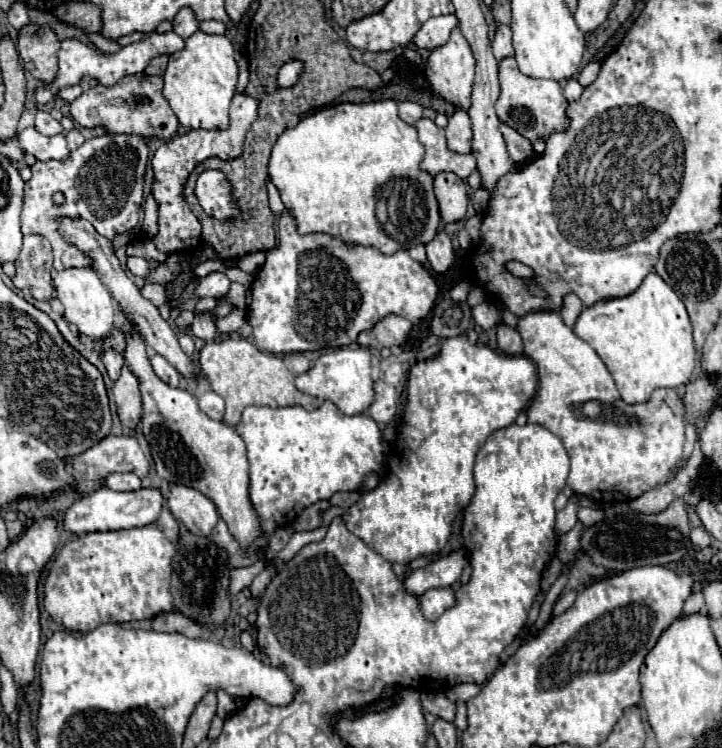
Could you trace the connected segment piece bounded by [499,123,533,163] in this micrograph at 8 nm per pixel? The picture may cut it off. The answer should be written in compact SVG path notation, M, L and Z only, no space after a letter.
M501 123L499 129L501 129L503 137L505 137L507 151L509 151L511 159L515 163L525 163L525 161L529 161L533 157L533 147L531 147L531 143L523 135L519 135L515 129L507 127L505 123Z

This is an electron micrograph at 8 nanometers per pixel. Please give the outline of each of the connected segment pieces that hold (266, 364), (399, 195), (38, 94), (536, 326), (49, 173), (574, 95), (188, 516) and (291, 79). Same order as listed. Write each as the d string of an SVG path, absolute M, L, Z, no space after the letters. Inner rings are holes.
M231 337L225 341L207 343L199 353L199 365L211 389L225 399L223 421L233 427L241 419L241 413L247 405L273 407L273 409L301 405L307 411L315 411L323 403L317 397L305 395L295 387L295 377L311 369L311 363L307 363L307 357L303 353L289 353L285 357L273 353L261 353L247 339Z
M383 99L373 103L337 103L307 115L297 127L287 129L277 139L269 161L269 175L281 193L283 205L297 217L301 235L327 233L345 243L375 247L385 255L393 255L399 249L429 243L441 229L433 177L421 169L423 153L417 129L399 117L397 101ZM381 189L383 193L389 193L383 195L383 217L379 221L377 203Z
M153 31L153 33L149 33L147 39L143 39L139 43L131 43L131 45L123 47L119 53L113 53L113 55L107 55L107 53L99 55L99 53L95 53L93 49L89 49L85 43L81 43L77 39L65 39L65 41L61 41L61 47L57 51L57 59L59 59L59 63L57 63L59 65L57 75L55 75L55 79L51 83L41 83L35 89L35 99L37 99L37 103L47 105L47 103L51 103L51 101L57 99L59 89L79 83L83 75L91 75L91 77L99 79L101 85L113 85L113 83L117 83L125 75L141 73L153 57L161 55L161 53L169 53L171 55L175 51L181 51L183 47L185 47L185 41L179 35L175 35L173 31L163 33L163 35L159 35L159 33Z
M533 311L519 319L517 331L523 339L525 351L523 355L529 357L537 365L539 387L537 393L527 409L529 423L537 423L547 427L555 433L569 455L571 471L567 477L567 485L573 489L575 495L589 497L601 503L613 501L631 501L647 493L649 489L669 483L675 479L677 465L683 457L683 443L685 443L685 405L675 389L655 389L645 403L627 405L613 383L611 373L607 371L605 363L599 355L579 337L575 337L573 329L569 329L557 311ZM587 401L599 401L603 407L603 415L591 419L581 413L581 405Z
M113 135L87 139L81 147L69 153L65 161L35 161L31 167L33 177L25 183L21 231L23 235L43 235L51 241L55 269L85 267L91 259L83 255L75 245L65 243L57 227L61 217L83 217L95 225L95 229L109 241L119 233L127 233L139 223L139 211L143 203L143 171L147 163L147 139L135 135ZM63 193L65 203L55 205L53 195Z
M569 79L567 85L565 85L565 89L563 89L563 95L565 95L565 99L571 103L571 101L577 101L577 99L579 99L581 91L583 91L583 87L579 85L579 81L577 81L577 79Z
M175 485L167 497L167 507L173 517L183 523L191 533L207 537L219 521L215 505L197 489Z
M297 59L287 61L285 65L281 65L281 69L279 69L279 73L277 73L277 85L279 85L281 89L293 87L293 85L299 81L301 73L303 73L303 63L301 63L301 61L297 61Z

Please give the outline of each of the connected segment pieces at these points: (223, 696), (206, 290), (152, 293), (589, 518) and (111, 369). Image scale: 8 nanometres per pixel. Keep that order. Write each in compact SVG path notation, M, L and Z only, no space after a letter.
M217 691L217 715L219 715L221 719L225 719L225 717L229 717L233 711L235 711L233 699L231 699L225 691Z
M209 273L207 277L201 277L197 281L197 289L193 291L193 297L197 295L197 299L203 299L203 297L213 297L213 299L219 299L223 295L227 295L229 291L229 279L225 273Z
M147 283L147 285L141 289L141 293L143 293L153 305L157 305L157 307L161 307L161 305L165 303L165 289L163 289L163 285L159 285L159 283Z
M581 507L581 509L577 509L577 519L579 519L585 527L589 527L589 525L595 525L597 521L603 519L603 511L599 511L599 509L589 509L589 507Z
M107 349L107 351L103 353L103 363L105 363L105 369L107 369L109 377L115 381L115 379L119 377L119 371L121 371L125 359L123 359L121 353L117 353L117 351L113 351L113 349Z

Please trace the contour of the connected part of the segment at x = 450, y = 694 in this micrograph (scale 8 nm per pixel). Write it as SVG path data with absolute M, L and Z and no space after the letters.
M461 683L445 690L445 697L449 701L469 701L473 699L477 693L481 691L481 687L477 687L475 683Z

